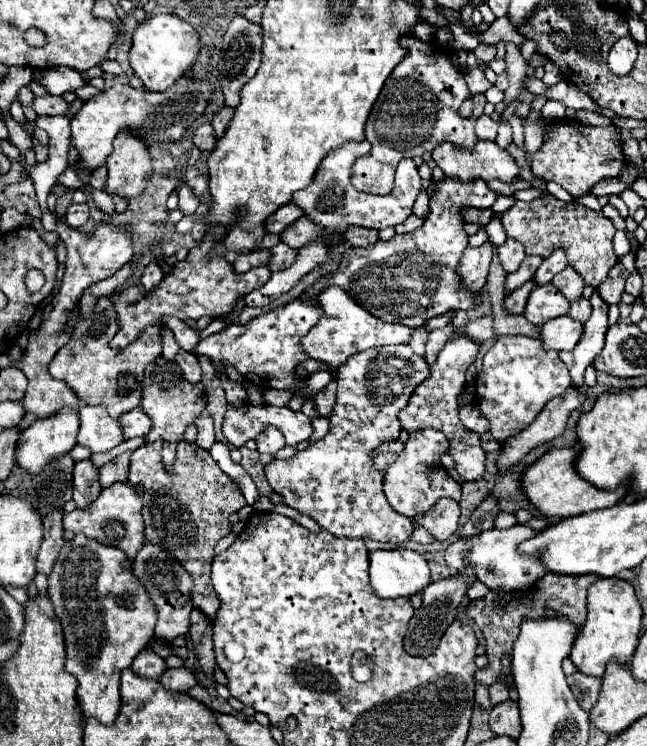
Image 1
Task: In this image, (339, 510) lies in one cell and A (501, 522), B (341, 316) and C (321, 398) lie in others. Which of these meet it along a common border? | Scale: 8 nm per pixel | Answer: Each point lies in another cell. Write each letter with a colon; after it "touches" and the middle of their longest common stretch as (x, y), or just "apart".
A: apart
B: touches (369, 348)
C: touches (335, 399)

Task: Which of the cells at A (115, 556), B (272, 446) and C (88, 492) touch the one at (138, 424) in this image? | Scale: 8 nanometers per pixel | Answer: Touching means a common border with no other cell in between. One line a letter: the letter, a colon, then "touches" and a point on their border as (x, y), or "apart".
A: apart
B: apart
C: apart

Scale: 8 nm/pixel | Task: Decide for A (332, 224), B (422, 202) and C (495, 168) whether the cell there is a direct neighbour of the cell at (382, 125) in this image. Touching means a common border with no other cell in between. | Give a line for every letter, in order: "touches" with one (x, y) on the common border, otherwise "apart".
A: touches (372, 193)
B: apart
C: touches (455, 145)

